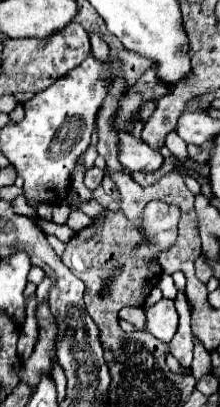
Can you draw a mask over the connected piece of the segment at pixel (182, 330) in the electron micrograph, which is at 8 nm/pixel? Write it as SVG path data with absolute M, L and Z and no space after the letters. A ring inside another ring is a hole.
M185 291L177 293L175 307L177 307L177 313L179 313L179 329L169 343L169 349L183 367L189 367L191 359L193 359L193 333L191 333L191 323L189 323L191 315L189 315Z

